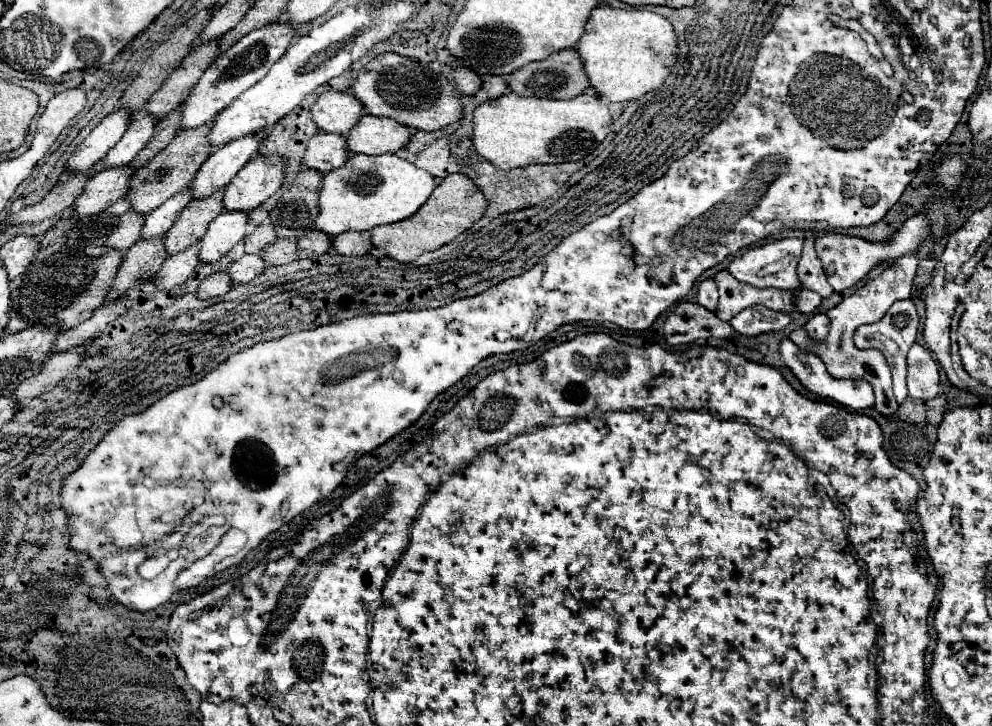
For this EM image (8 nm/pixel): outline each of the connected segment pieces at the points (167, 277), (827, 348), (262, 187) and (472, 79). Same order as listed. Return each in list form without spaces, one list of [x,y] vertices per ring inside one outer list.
[[[198,243],[190,245],[188,249],[184,249],[178,255],[168,257],[164,261],[164,265],[160,267],[160,271],[152,279],[154,285],[156,285],[156,289],[170,291],[170,289],[182,285],[194,273],[194,267],[198,263],[196,255],[198,255]]]
[[[916,255],[900,257],[886,271],[882,271],[878,277],[870,279],[864,287],[860,287],[854,295],[844,297],[844,301],[840,305],[836,305],[836,307],[832,307],[832,311],[828,311],[832,327],[830,327],[830,335],[828,335],[828,339],[824,343],[812,341],[804,328],[797,328],[790,333],[791,341],[796,343],[801,349],[808,349],[818,353],[822,357],[822,361],[826,363],[826,369],[828,369],[828,373],[832,377],[850,379],[850,355],[852,355],[852,347],[854,347],[854,341],[852,341],[854,329],[858,325],[870,325],[870,323],[880,321],[894,301],[910,297],[912,279],[916,275],[916,267],[918,267]]]
[[[252,157],[226,185],[222,205],[226,211],[252,211],[282,185],[284,157]]]
[[[456,67],[452,77],[454,77],[456,87],[458,87],[458,91],[462,95],[474,95],[480,89],[480,85],[482,85],[482,79],[474,71],[464,69],[464,67]]]

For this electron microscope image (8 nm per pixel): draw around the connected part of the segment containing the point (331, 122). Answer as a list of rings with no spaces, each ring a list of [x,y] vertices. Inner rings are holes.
[[[326,91],[318,95],[316,103],[310,107],[312,121],[320,131],[346,135],[364,113],[360,101],[350,93]],[[362,109],[362,111],[360,111]]]

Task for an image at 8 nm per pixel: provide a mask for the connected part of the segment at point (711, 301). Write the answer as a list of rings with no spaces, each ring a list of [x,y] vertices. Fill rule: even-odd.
[[[706,279],[700,283],[698,287],[698,303],[710,311],[716,311],[718,305],[718,291],[716,291],[716,283],[714,279]]]

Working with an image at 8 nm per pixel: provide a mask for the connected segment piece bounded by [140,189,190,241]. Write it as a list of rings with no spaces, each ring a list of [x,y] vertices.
[[[184,189],[182,193],[178,193],[176,197],[168,199],[164,205],[160,205],[156,211],[152,211],[146,221],[144,227],[140,231],[140,239],[156,239],[156,237],[164,237],[168,233],[168,229],[174,225],[176,217],[182,213],[182,209],[190,203],[190,195],[188,189]]]

